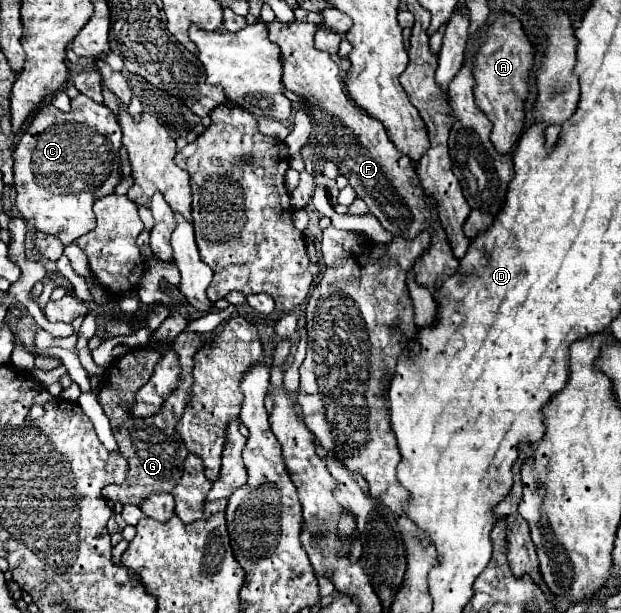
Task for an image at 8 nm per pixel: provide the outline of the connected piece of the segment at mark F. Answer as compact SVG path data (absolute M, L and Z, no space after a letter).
M275 20L271 22L269 30L271 42L275 42L281 50L283 86L297 96L307 96L301 102L303 112L307 112L313 124L313 142L317 152L325 160L335 162L339 172L347 176L349 184L357 192L357 198L367 204L369 212L387 232L403 238L413 238L419 230L431 230L431 248L421 258L421 262L413 266L413 272L419 286L429 290L441 288L441 284L457 272L459 260L453 256L447 234L439 222L437 204L433 198L425 196L419 178L415 178L415 166L411 158L395 148L379 120L363 114L363 110L359 110L359 106L353 102L337 62L333 62L327 52L317 50L313 44L313 36L317 32L315 24L297 20L291 24L281 24Z

